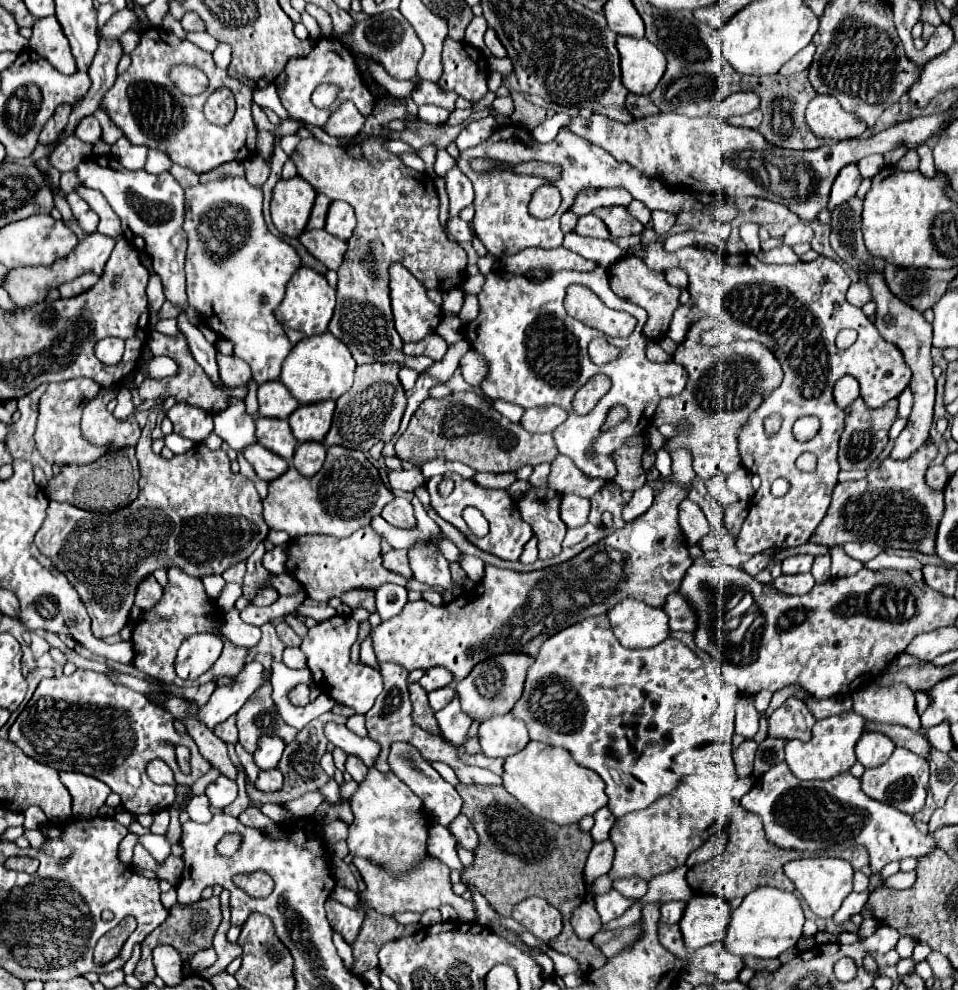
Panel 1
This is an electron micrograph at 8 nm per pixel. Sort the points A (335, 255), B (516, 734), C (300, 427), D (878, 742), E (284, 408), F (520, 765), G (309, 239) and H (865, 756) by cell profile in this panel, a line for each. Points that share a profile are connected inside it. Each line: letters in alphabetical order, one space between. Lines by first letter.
A G
B
C
D H
E
F

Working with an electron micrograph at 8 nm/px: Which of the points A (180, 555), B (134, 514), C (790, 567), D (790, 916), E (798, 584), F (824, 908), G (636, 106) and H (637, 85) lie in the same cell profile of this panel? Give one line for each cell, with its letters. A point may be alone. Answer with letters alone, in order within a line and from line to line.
A B
C
D
E
F
G
H

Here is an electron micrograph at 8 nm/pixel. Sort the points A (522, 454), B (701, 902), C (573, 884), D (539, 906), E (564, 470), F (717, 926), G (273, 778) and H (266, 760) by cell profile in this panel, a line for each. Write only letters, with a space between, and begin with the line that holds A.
A
B F
C
D
E
G
H

